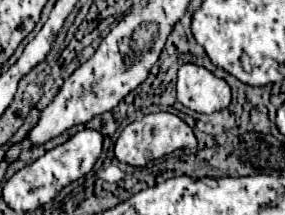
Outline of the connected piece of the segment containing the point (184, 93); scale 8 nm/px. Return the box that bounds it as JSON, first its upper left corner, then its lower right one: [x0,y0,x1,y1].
[176,64,230,114]

